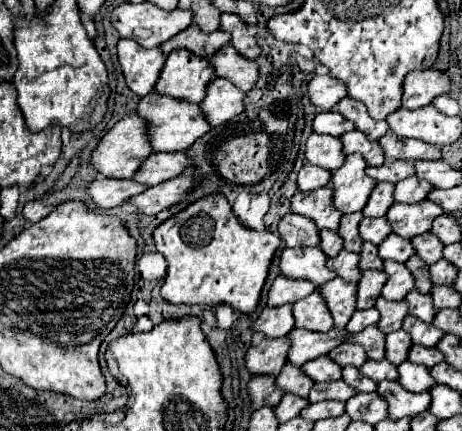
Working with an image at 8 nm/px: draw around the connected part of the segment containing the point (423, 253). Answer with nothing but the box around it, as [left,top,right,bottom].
[411,234,443,264]

